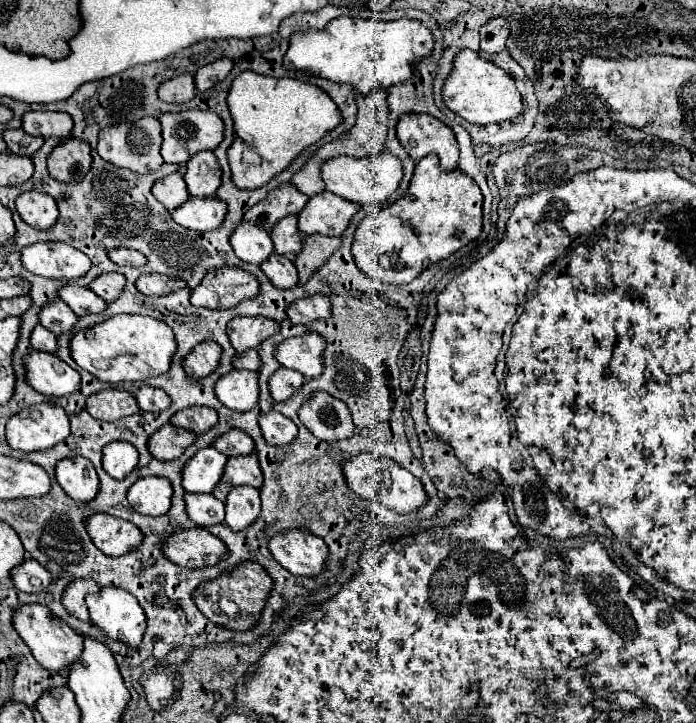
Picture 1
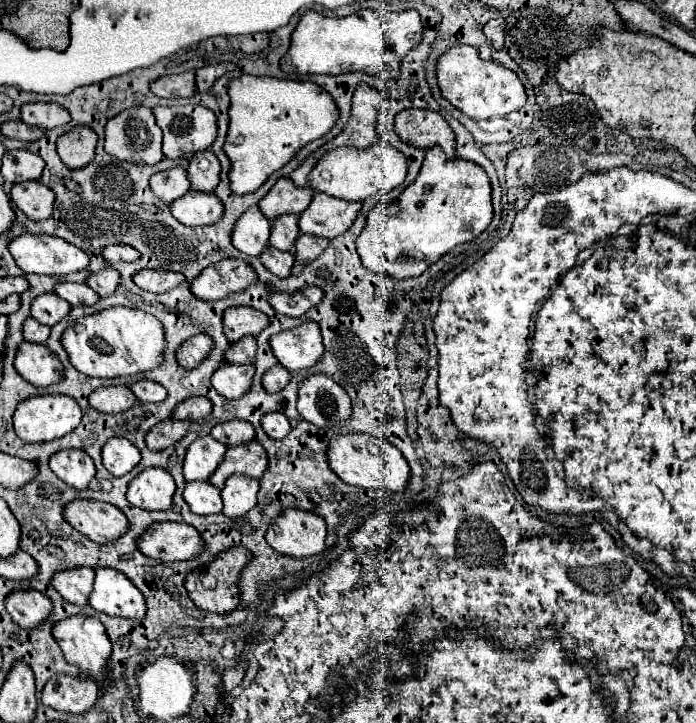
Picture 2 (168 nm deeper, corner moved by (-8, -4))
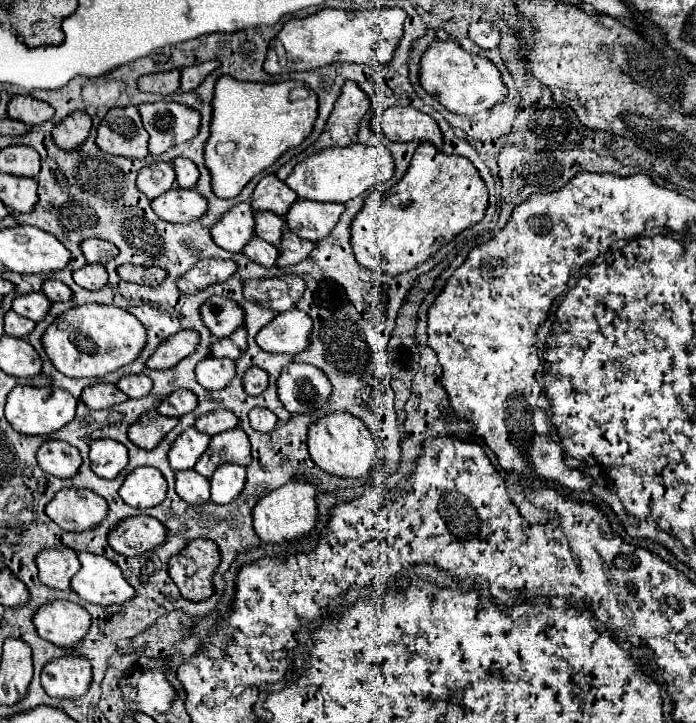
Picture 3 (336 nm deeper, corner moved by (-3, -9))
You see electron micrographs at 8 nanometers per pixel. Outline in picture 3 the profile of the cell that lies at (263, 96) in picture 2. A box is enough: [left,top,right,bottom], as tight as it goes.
[205,75,317,199]

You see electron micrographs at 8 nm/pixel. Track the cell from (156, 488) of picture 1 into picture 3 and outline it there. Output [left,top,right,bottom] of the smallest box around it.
[119,467,167,509]

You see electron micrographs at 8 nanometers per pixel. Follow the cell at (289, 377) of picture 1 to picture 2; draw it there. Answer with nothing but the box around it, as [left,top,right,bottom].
[262,366,290,394]

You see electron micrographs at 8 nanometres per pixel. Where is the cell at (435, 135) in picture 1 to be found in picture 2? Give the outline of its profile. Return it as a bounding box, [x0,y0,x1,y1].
[396,110,456,160]

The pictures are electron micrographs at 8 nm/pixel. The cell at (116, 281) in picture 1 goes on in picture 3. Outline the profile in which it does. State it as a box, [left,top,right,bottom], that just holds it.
[73,265,107,291]

